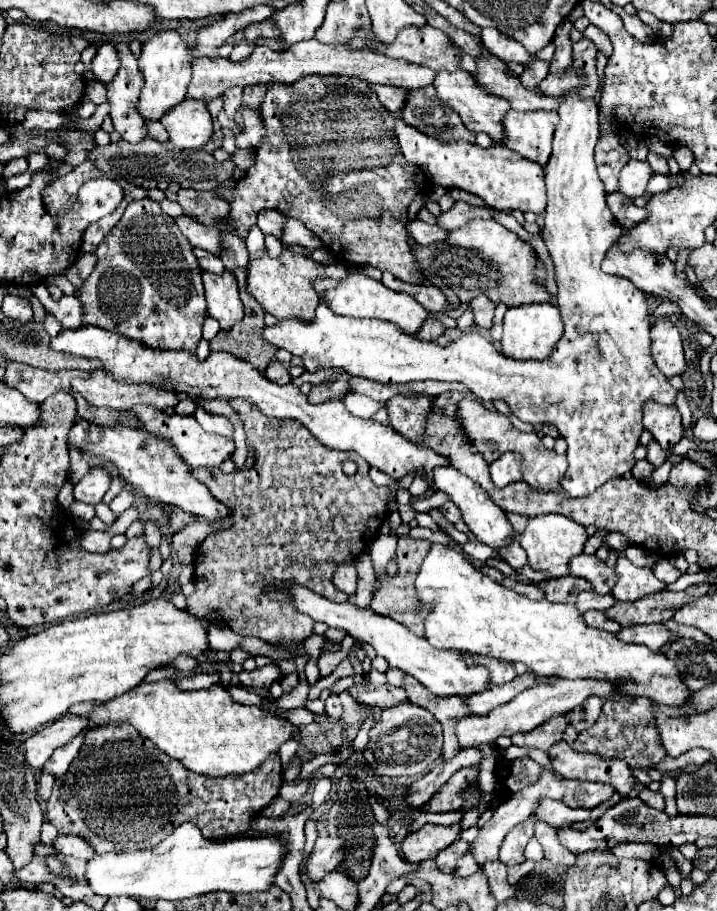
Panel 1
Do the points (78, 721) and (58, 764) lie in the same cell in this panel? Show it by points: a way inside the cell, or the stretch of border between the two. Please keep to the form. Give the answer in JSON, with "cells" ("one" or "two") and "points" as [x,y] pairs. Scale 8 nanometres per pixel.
{"cells":"two","points":[[43,771],[44,764],[47,764],[50,756],[58,748],[64,747],[70,740],[75,739],[79,733],[85,731]]}

